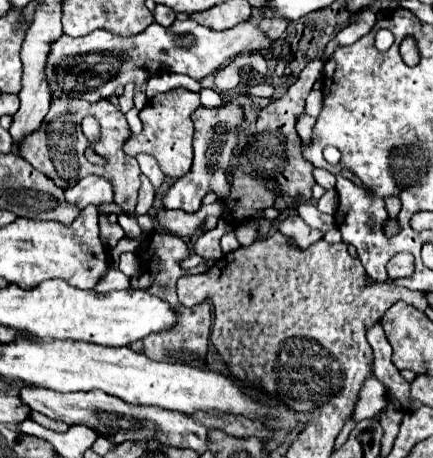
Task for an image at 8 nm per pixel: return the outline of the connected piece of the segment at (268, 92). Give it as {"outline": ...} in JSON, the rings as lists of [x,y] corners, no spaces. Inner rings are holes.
{"outline":[[[258,83],[258,85],[250,85],[250,93],[254,97],[262,97],[262,99],[272,99],[274,97],[274,87],[266,85],[266,83]]]}

